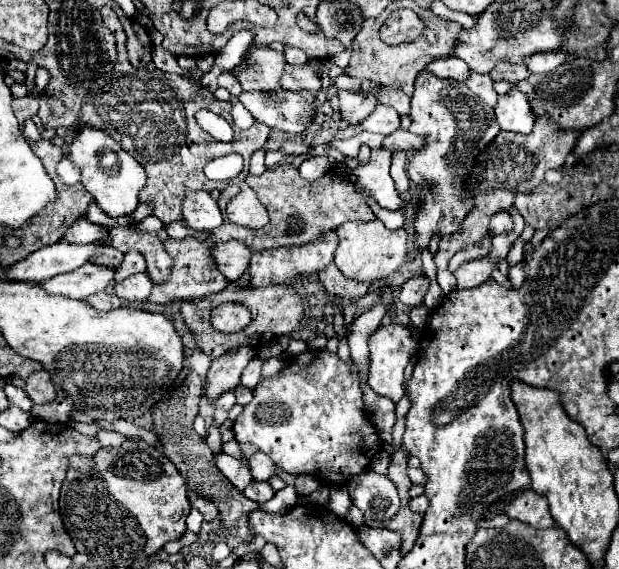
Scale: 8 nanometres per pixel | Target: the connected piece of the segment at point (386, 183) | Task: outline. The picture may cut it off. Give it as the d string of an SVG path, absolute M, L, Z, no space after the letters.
M383 147L375 149L371 151L369 165L353 169L353 179L357 183L363 183L383 209L405 209L409 206L409 202L397 195L393 179L389 175L389 165L391 165L391 151Z

